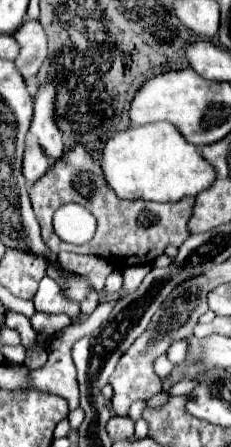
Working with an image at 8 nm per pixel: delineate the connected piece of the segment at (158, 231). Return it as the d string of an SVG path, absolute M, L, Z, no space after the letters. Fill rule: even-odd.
M77 146L69 150L61 160L57 160L49 168L49 172L31 186L31 204L41 224L43 240L53 254L59 254L63 250L77 254L97 254L105 258L109 264L133 266L133 264L151 264L157 256L163 254L163 250L169 244L179 248L185 242L185 238L189 236L187 220L191 216L195 198L183 198L179 202L165 202L165 204L145 200L141 202L121 200L103 180L99 164L93 162L93 158L81 146ZM67 202L77 202L85 206L97 218L95 238L83 246L67 244L53 232L51 226L53 212Z

